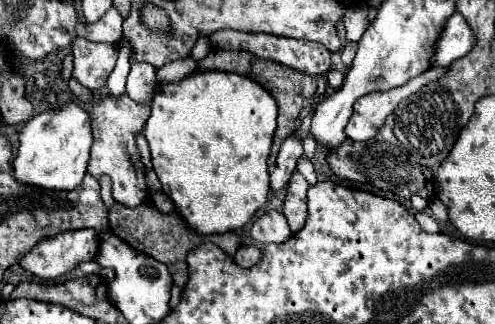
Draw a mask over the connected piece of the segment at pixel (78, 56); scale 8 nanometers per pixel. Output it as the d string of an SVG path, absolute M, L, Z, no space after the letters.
M76 38L72 42L74 54L74 70L72 78L78 80L88 90L100 90L106 84L116 60L118 46L116 44L96 44L84 38Z

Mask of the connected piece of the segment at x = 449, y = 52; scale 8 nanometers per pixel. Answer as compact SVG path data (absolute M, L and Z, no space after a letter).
M454 12L446 20L444 30L440 32L440 38L436 42L434 56L432 56L432 68L448 66L450 62L462 58L472 46L474 46L472 30L468 30L468 24L464 22L464 18L458 12Z

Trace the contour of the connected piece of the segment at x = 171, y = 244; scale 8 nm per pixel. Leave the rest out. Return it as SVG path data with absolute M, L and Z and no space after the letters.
M114 202L110 208L110 230L120 236L124 242L128 242L134 250L144 252L152 258L156 258L158 262L164 262L174 278L174 284L178 288L186 286L188 280L188 264L186 264L186 256L192 248L200 246L202 242L212 242L218 244L230 258L234 258L236 250L242 246L242 238L236 232L224 232L224 234L210 234L210 236L202 236L196 234L192 230L186 228L186 224L182 222L182 218L176 212L170 214L162 214L160 210L156 210L154 206L148 204L140 204L136 208L128 208L120 202Z

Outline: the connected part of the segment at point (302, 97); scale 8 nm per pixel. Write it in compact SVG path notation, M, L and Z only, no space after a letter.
M210 50L208 56L204 60L200 60L198 70L220 70L220 72L236 72L240 76L248 76L252 80L256 80L260 86L264 86L272 98L278 102L278 126L274 132L274 144L272 144L272 152L270 152L270 166L276 164L276 156L278 150L284 142L286 136L290 136L302 122L302 118L312 110L312 104L316 102L316 98L322 94L324 88L324 80L322 78L312 78L306 74L300 74L296 70L288 70L288 66L280 66L272 60L262 60L256 58L248 52L224 52L224 50Z

